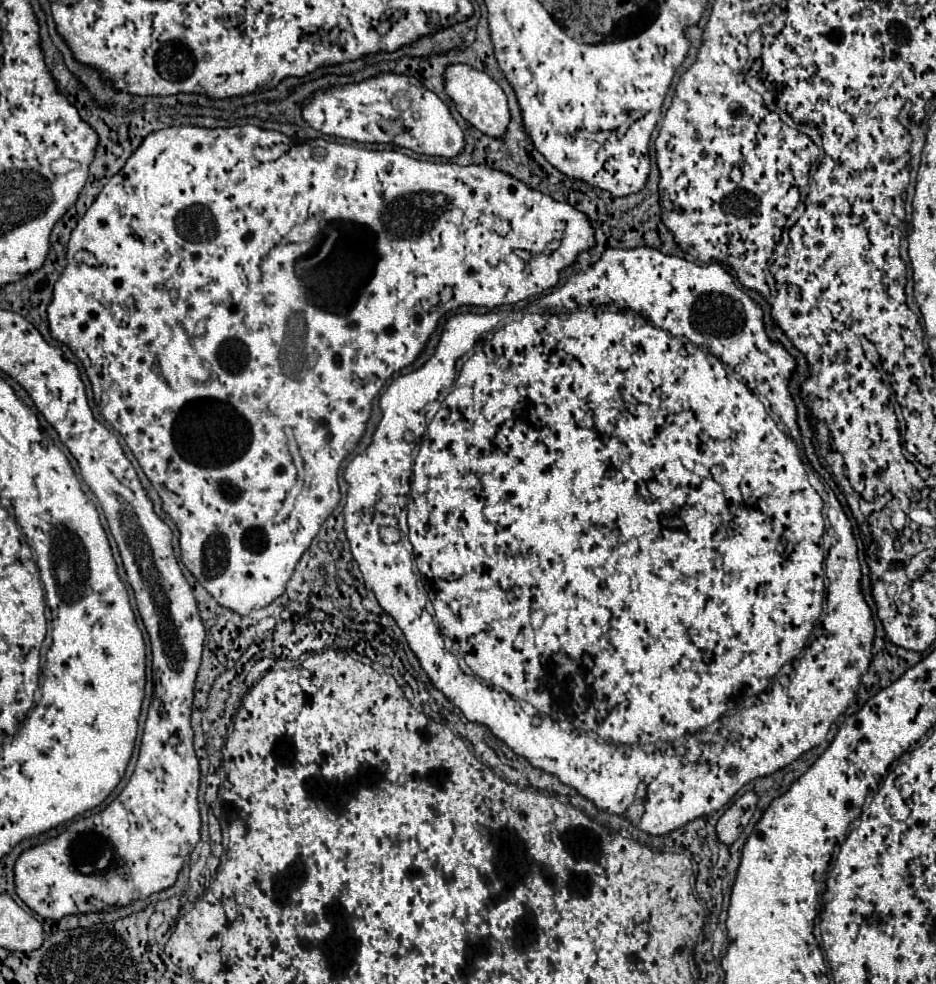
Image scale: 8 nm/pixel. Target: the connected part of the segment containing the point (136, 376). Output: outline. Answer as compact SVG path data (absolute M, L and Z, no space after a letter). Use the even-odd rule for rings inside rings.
M178 125L178 127L168 127L168 129L160 129L160 131L154 131L150 133L142 145L132 153L132 157L126 161L126 165L120 169L120 173L116 173L116 177L112 177L100 191L100 195L96 197L96 201L90 205L90 209L84 213L84 217L76 223L72 235L70 235L70 241L68 241L68 249L66 249L66 269L62 273L62 277L56 281L54 285L54 297L52 297L52 303L48 305L48 323L50 323L50 335L56 339L56 341L62 341L64 345L70 347L70 351L82 361L84 369L86 369L86 375L92 383L92 391L94 391L94 400L98 409L100 409L100 414L104 417L104 420L112 425L126 441L128 449L134 453L134 457L138 459L144 475L148 477L148 481L154 485L154 489L158 491L160 495L160 501L162 501L162 511L170 515L170 519L174 521L174 525L178 527L180 531L180 555L182 555L182 563L186 565L186 569L196 577L198 585L202 589L206 589L216 601L218 605L246 617L254 607L266 607L270 605L274 599L278 599L284 589L286 589L286 583L288 579L292 577L294 573L294 567L296 563L300 561L300 557L304 555L304 551L310 547L312 539L316 537L316 533L320 531L322 523L330 517L330 513L334 511L334 507L340 503L340 485L338 485L338 469L340 469L340 463L344 461L344 457L348 453L352 453L356 449L356 445L360 443L364 431L366 431L366 423L372 415L372 401L374 397L378 395L378 391L382 389L382 385L386 383L386 379L390 379L396 371L408 367L418 355L420 351L424 349L428 337L432 335L432 331L436 329L436 323L438 319L450 311L450 309L456 309L456 307L462 307L462 305L480 305L480 307L498 307L498 305L506 305L506 303L516 303L516 301L522 301L530 295L536 295L536 293L542 293L546 289L552 289L558 279L560 279L560 271L566 269L568 265L574 265L576 263L576 257L582 253L582 251L588 251L596 245L596 239L594 239L594 227L590 223L590 219L574 209L570 203L560 203L560 201L554 201L550 195L544 195L536 189L530 189L526 187L522 181L518 181L514 175L508 175L504 171L498 171L498 169L490 169L486 165L456 165L456 163L432 163L432 161L418 161L418 159L412 159L400 151L376 151L376 149L358 149L358 151L364 151L364 155L356 155L356 163L352 165L340 165L340 167L332 167L334 171L338 169L346 169L342 171L344 175L344 203L342 199L340 201L340 217L344 215L346 221L356 221L356 223L362 223L366 225L374 235L376 235L376 251L380 255L378 259L378 265L376 269L294 269L294 261L298 257L302 257L304 253L308 253L310 245L308 243L288 243L288 245L280 245L282 237L278 233L278 215L276 215L276 207L256 207L256 201L254 201L254 207L240 207L242 201L232 201L232 183L234 183L234 177L236 179L246 179L248 177L248 157L252 157L252 151L254 147L258 145L258 133L264 135L264 129L256 129L254 125L244 125L244 127L216 127L216 129L208 129L208 127L196 127L196 125ZM452 209L462 209L464 211L464 219L460 225L454 225L450 221L450 213ZM554 239L562 241L562 255L556 253L550 253L550 255L544 255L544 249L548 247L548 243L552 243ZM516 249L522 249L522 251L528 251L530 253L530 261L524 263L518 255L516 255ZM92 257L96 261L88 261L86 259Z

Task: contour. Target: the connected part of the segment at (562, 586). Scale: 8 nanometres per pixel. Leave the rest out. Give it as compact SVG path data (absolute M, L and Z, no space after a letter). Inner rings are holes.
M692 157L692 161L684 161L684 165L680 165L680 173L676 173L676 181L672 181L672 185L660 185L660 205L662 205L662 221L664 221L664 225L666 225L666 227L668 227L668 229L670 229L670 231L672 231L672 233L674 233L674 239L676 239L676 243L678 243L678 245L680 245L680 247L682 247L682 249L684 249L684 251L686 251L686 253L688 253L688 255L692 255L692 257L694 257L694 259L700 259L700 261L702 261L702 263L712 263L712 265L708 265L708 267L706 267L706 265L704 265L704 267L700 267L700 265L696 265L696 263L692 263L692 261L686 261L686 259L682 259L682 257L674 257L674 255L664 255L664 253L662 253L662 251L658 251L658 249L652 249L652 247L634 247L634 249L606 249L606 251L604 251L604 255L602 255L602 257L600 257L600 261L596 261L596 263L594 263L594 265L592 265L592 267L590 267L590 269L588 269L588 271L584 271L584 273L578 273L578 275L572 275L572 277L570 277L570 279L568 279L568 281L566 281L566 283L564 283L564 285L562 285L562 287L558 287L558 289L554 289L554 291L552 291L552 293L548 293L548 295L546 295L546 297L542 297L542 305L544 305L544 307L546 307L546 309L552 309L552 313L556 313L556 315L552 315L552 313L526 313L526 315L524 315L524 317L522 317L522 319L520 319L520 321L512 321L512 323L508 323L508 325L504 325L504 327L502 327L502 329L498 329L498 331L496 331L496 333L494 333L494 335L492 335L492 337L490 337L490 339L486 339L486 337L484 337L484 335L486 335L486 333L488 333L488 331L492 331L492 329L494 329L494 327L496 327L496 325L498 325L498 323L500 323L500 315L496 315L496 313L486 313L486 315L476 315L476 313L466 313L466 315L464 315L464 313L458 313L458 315L454 315L454 317L450 317L450 319L448 319L448 323L446 323L446 325L444 325L444 331L442 331L442 337L440 337L440 343L438 343L438 347L436 347L436 353L434 353L434 355L432 355L432 357L430 357L430 359L428 359L428 361L426 361L426 363L424 363L424 365L422 365L422 367L420 367L420 369L416 369L416 371L412 371L412 373L406 373L406 375L400 375L400 377L398 377L398 379L394 379L394 381L392 381L392 385L390 385L390 387L388 387L388 389L386 389L386 391L384 391L384 395L382 395L382 397L380 397L380 407L382 407L382 419L380 419L380 423L378 423L378 427L376 427L376 433L374 433L374 437L372 437L372 443L370 443L370 445L368 445L368 449L366 449L366 451L364 451L364 453L360 453L360 455L356 455L356 457L354 457L354 459L352 459L352 461L350 461L350 465L348 465L348 467L346 467L346 473L344 473L344 479L346 479L346 481L348 481L348 485L350 485L350 489L348 489L348 497L346 497L346 505L344 505L344 519L346 519L346 521L344 521L344 529L346 529L346 537L348 537L348 541L350 541L350 549L352 549L352 555L354 555L354 559L356 559L356 563L358 563L358 565L360 565L360 571L362 571L362 575L364 575L364 583L366 583L366 587L368 587L368 589L370 589L370 591L372 591L372 593L374 593L374 595L376 595L376 599L378 599L378 603L380 603L380 607L382 607L382 609L384 609L384 611L386 611L386 613L388 613L388 615L390 615L390 617L392 617L392 619L394 619L394 621L396 621L396 623L398 623L398 627L400 627L400 629L402 629L402 633L404 633L404 635L406 635L406 641L408 641L408 645L410 645L410 649L412 649L412 651L414 651L414 655L416 655L416 657L418 657L418 661L420 661L420 667L422 667L422 669L424 669L424 671L426 671L426 675L428 675L428 677L430 677L430 683L432 683L432 685L434 685L434 687L436 687L436 689L438 689L438 691L442 691L442 693L444 693L444 695L446 695L446 697L448 697L448 701L450 701L450 703L454 703L454 705L456 705L456 707L458 707L458 709L460 709L460 711L462 711L462 713L464 713L464 717L466 717L466 719L468 719L468 721L474 721L474 723L480 723L480 725L486 725L486 727L488 727L488 729L490 729L490 731L492 731L492 733L494 733L494 737L498 737L498 739L500 739L500 741L504 741L504 743L506 743L506 745L508 745L508 747L510 747L510 749L512 749L512 751L514 751L514 753L516 753L516 755L520 755L520 757L526 757L526 759L528 759L528 761L530 761L530 763L532 763L532 767L538 767L538 769L542 769L542 771L546 771L546 773L552 773L552 775L556 775L556 777L558 777L558 779L560 779L560 781L562 781L562 783L566 783L566 785L570 785L570 787L574 787L574 789L578 789L578 793L580 793L580 795L584 795L584 797L586 797L586 799L590 799L590 801L594 801L594 805L596 805L596 807L598 807L598 809L602 809L602 811L606 811L606 813L612 813L612 815L622 815L622 817L624 817L624 819L630 819L630 821L632 821L632 823L634 823L634 825L636 825L636 827L638 827L638 829L642 829L642 831L646 831L646 833L650 833L650 835L666 835L666 833L670 833L670 831L672 831L672 829L678 829L678 827L682 827L682 825L686 825L686 823L690 823L690 821L694 821L694 819L698 819L698 817L704 817L704 815L710 815L710 813L714 813L714 811L718 811L718 809L720 809L720 807L724 807L724 805L726 805L726 803L728 803L728 801L730 801L730 797L734 797L734 795L736 795L736 793L738 793L738 791L740 791L740 789L742 789L742 787L744 787L744 785L746 785L746 783L750 783L750 781L754 781L754 779L758 779L758 777L766 777L766 775L772 775L772 773L776 773L776 771L778 771L778 769L782 769L782 767L786 767L786 765L788 765L788 763L792 763L792 761L796 761L796 759L798 759L798 757L800 757L800 755L802 755L802 753L806 753L806 751L810 751L810 749L812 749L812 747L816 747L816 745L818 745L818 743L820 743L820 741L824 741L824 739L826 739L826 735L828 735L828 729L830 729L830 725L832 725L832 723L834 723L834 721L836 721L836 719L838 719L838 717L840 717L840 715L842 715L842 713L844 713L844 711L846 711L846 709L848 709L848 707L850 707L850 703L852 703L852 701L854 701L854 697L856 697L856 693L858 693L858 687L860 687L860 681L862 681L862 675L864 675L864 673L866 673L866 669L868 669L868 663L870 663L870 659L872 659L872 643L874 643L874 633L876 633L876 627L874 627L874 621L872 621L872 611L870 611L870 607L868 607L868 603L866 603L866 601L864 601L864 595L862 595L862 593L860 593L860 577L862 577L862 571L860 571L860 563L858 563L858 547L856 547L856 539L854 539L854 535L852 535L852 523L850 523L850 519L848 519L848 517L846 517L846 513L844 513L844 509L842 509L842 505L840 505L840 503L838 503L838 499L836 499L836 497L834 497L834 493L833 493L833 492L832 492L832 490L831 490L831 489L830 489L830 488L829 488L829 487L828 487L828 486L826 486L826 488L825 488L825 491L828 491L828 513L826 513L826 517L828 517L828 523L830 523L830 529L828 529L828 535L830 535L830 537L834 537L834 539L836 539L836 543L834 543L834 547L832 547L832 549L830 549L830 551L828 551L828 552L827 552L827 554L826 554L826 558L825 558L825 561L824 561L824 547L820 547L820 543L822 543L822 537L824 537L824 517L822 517L822 507L824 507L824 501L822 501L822 497L820 497L820 495L818 495L818 491L816 491L816 489L814 489L814 487L812 487L812 485L810 485L810 483L808 483L808 473L806 473L806 469L804 469L804 463L802 463L802 459L800 459L800 453L798 453L798 447L796 447L796 443L797 443L797 444L800 444L800 442L801 442L801 434L800 434L800 431L798 431L798 425L796 425L796 405L794 405L794 399L792 399L792 397L790 397L790 393L788 393L788 385L790 385L790 377L792 377L792 371L794 371L794 367L796 367L796 361L794 361L794 357L792 357L792 355L790 355L790 353L788 353L788 351L786 351L786 349L784 349L784 345L782 345L782 343L778 343L778 341L774 341L774 343L772 343L772 341L770 341L770 337L768 337L768 335L766 335L766 329L764 329L764 311L762 311L762 307L760 307L760 305L756 305L756 303L754 303L754 301L752 301L752 299L750 299L750 297L748 297L748 295L746 295L746 293L744 293L744 291L740 291L740 289L738 289L738 287L736 287L736 283L734 283L734 277L732 277L732 275L730 275L730 273L728 273L728 271L724 271L724 269L722 269L722 265L718 265L718 263L728 263L728 265L730 265L730 267L732 267L732 269L734 269L734 271L736 271L736 273L740 273L740 269L744 269L744 265L756 265L756 277L770 277L770 275L772 275L772 269L770 269L770 267L772 267L772 265L770 265L770 261L772 261L772 255L774 255L774 251L776 251L776 247L778 247L778 245L780 245L780 241L782 241L782 235L784 235L784 229L788 229L788 225L790 225L790 221L792 221L792 217L794 217L794 213L796 213L796 209L798 209L798 205L800 205L800 199L798 199L798 195L802 195L802 187L796 187L796 185L794 185L794 195L792 195L792 185L790 185L790 191L788 191L788 193L786 193L786 199L784 199L784 201L786 201L786 203L784 203L784 205L782 205L782 203L780 203L780 201L776 201L776 203L770 203L770 205L766 205L766 183L764 183L764 181L760 181L760 179L758 179L758 181L754 181L754 183L750 183L750 181L748 181L748 179L746 179L746 177L742 177L742 181L740 181L740 183L734 183L734 181L732 181L732 179L730 179L730 173L728 173L728 171L726 171L726 161L718 161L718 163L716 163L716 161L714 161L714 163L704 163L704 161L708 161L708 159L706 159L706 157ZM580 305L616 305L616 307L618 307L618 309L620 309L620 307L624 307L624 309L630 309L630 311L624 311L624 309L620 309L620 311L616 311L616 313L614 313L614 311L598 311L598 309L592 309L592 311L574 311L574 309L576 309L576 307L580 307ZM476 343L478 343L478 351L476 351L476 353L474 353L474 355L472 355L472 357L470 357L470 359L468 359L468 361L466 361L466 363L464 363L464 365L462 365L462 369L460 369L460 373L458 373L458 375L456 375L456 367L454 367L454 365L456 365L456 361L458 361L458 359L460 359L460 357L462 357L462 355L464 355L464 353L468 353L468 351L470 351L470 349L472 349L472 347L474 347L474 345L476 345ZM716 353L730 353L730 369L732 369L732 371L736 371L736 373L738 373L738 375L740 375L740 377L742 377L742 379L744 379L744 381L740 381L740 379L736 379L736 375L734 375L734 373L730 373L730 377L728 377L728 367L726 367L726 365L724 365L724 361L722 361L722 359L718 359L718 355L716 355ZM444 389L450 389L450 391L448 391L448 393L446 393L446 397L444 397L444 399L442 399L442 405L440 405L440 409L438 409L438 413L436 413L436 415L434 415L434 419L432 419L432 421L430 421L430 425L428 425L428 427L426 427L426 417L424 417L424 407L426 407L426 403L430 403L430 401L436 401L436 399L438 399L438 395L440 395L440 393L442 393L442 391L444 391ZM756 395L758 395L758 397L764 397L764 399L768 399L768 401L770 401L770 405L772 405L772 411L774 411L774 413L776 413L776 415L780 415L780 419L782 419L782 421L784 421L784 423L788 423L788 429L790 429L790 430L788 430L788 435L786 435L786 433L784 433L784 431L780 431L780 429L778 429L778 425L776 425L776 421L772 421L772 417L770 417L770 415L768 415L768 413L766 413L766 409L764 409L764 405L762 405L762 403L760 403L760 399L758 399L758 397L756 397ZM406 431L412 431L412 433L414 433L414 435L422 435L422 433L424 433L424 431L426 431L426 433L424 433L424 437L422 437L422 445L420 445L420 451L418 451L418 455L416 455L416 461L414 461L414 455L412 455L412 453L414 453L414 447L416 447L416 441L412 441L412 443L406 443L406 441L404 441L404 433L406 433ZM412 463L414 463L414 481L412 481L412 491L410 491L410 477L412 477ZM408 491L410 491L410 501L408 501L408 529L409 529L409 535L408 535L408 537L409 537L409 540L410 540L410 542L411 542L411 543L412 543L412 547L413 547L413 549L412 549L412 553L410 553L410 552L409 552L409 551L407 551L407 550L406 550L406 549L404 549L404 545L402 545L402 543L394 543L394 544L391 544L391 545L384 545L384 543L382 543L382 539L380 539L380 535L378 535L378 531L380 531L380 527L382 527L382 525L396 525L396 523L398 523L398 515L400 515L400 511L402 511L402 503L406 503L406 493L408 493ZM822 561L824 561L824 568L825 568L825 573L826 573L826 575L828 575L828 579L830 579L830 585L828 585L828 599L826 599L826 615L824 615L824 621L822 621L822 625L824 625L824 629L828 629L828 635L826 635L826 637L818 637L818 639L812 639L812 629L814 629L814 625L816 625L816 619L818 619L818 617L820 617L820 613L822 613L822 603L824 603L824 577L822 577L822 575L824 575L824 569L822 569ZM442 633L444 633L444 635L446 635L446 637L450 637L450 639L452 639L452 643L454 643L454 647L456 647L456 651L458 651L458 653L460 653L460 655L462 655L462 657L464 657L464 661L466 661L466 665L468 665L468 667L470 667L470 671L464 671L464 669L462 669L462 667L460 667L460 659L458 659L458 657L456 657L456 655L452 655L452 653L448 653L448 651L446 651L446 649L444 649L444 635L442 635ZM516 697L520 697L520 699L524 699L524 701L526 701L526 697L550 697L550 709L552 709L552 711L554 711L554 715L556 715L556 717L542 717L542 723L540 723L540 725L538 725L538 727L534 727L534 725L532 725L532 717L530 717L530 715L528 715L528 713L524 713L524 711L522 711L522 707L520 707L520 701L518 701L518 699L516 699ZM716 719L718 719L718 723L720 723L720 727L718 727L718 731L716 731L716 733L712 733L712 731L708 731L708 729L702 729L702 727L708 727L708 725L712 725L712 723L714 723L714 721L716 721ZM650 745L656 745L656 749L654 749L654 751L652 751L652 753L650 753L650 751L646 751L646 747L650 747Z

